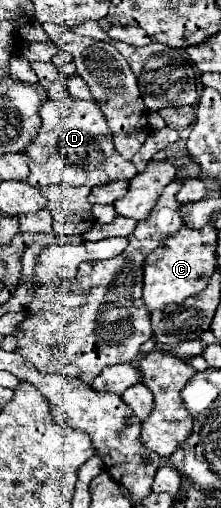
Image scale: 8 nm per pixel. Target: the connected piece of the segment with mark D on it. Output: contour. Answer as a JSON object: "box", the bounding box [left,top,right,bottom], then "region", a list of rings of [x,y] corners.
{"box":[24,100,136,186],"region":[[[50,100],[42,106],[42,126],[40,128],[52,128],[50,130],[40,130],[34,142],[24,150],[32,162],[30,162],[30,176],[26,182],[32,186],[50,186],[50,184],[70,184],[70,186],[102,186],[110,180],[132,180],[136,174],[136,166],[128,160],[124,160],[112,140],[110,140],[110,128],[106,124],[106,118],[102,116],[98,104],[94,100]]]}

